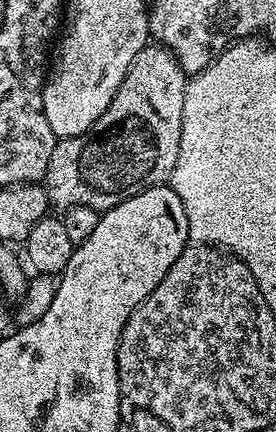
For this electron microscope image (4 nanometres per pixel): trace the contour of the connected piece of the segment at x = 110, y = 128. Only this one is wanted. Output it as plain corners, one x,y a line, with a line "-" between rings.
148,42
141,54
133,58
133,66
129,66
121,86
117,86
117,94
113,94
113,102
109,102
105,114
101,114
85,134
65,136
56,143
45,177
48,201
54,207
56,204
59,210
89,206
102,214
133,194
166,185
171,171
177,166
177,154
181,150
181,122
188,79
188,73
169,48
158,42

